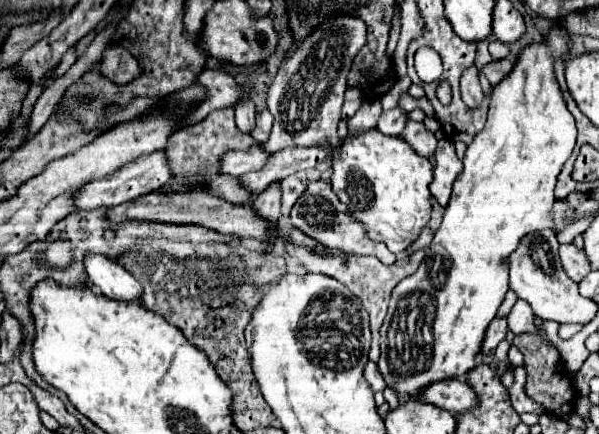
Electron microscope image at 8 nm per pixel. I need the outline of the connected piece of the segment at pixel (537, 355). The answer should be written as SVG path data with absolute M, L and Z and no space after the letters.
M536 316L534 320L536 324L536 332L526 332L526 334L518 334L514 336L512 344L524 354L524 368L528 372L528 382L526 382L526 394L530 398L534 398L546 414L556 416L556 418L566 418L570 412L574 412L576 400L580 398L580 392L576 392L574 380L568 376L566 368L560 364L560 352L550 344L546 330L544 330L544 320Z

